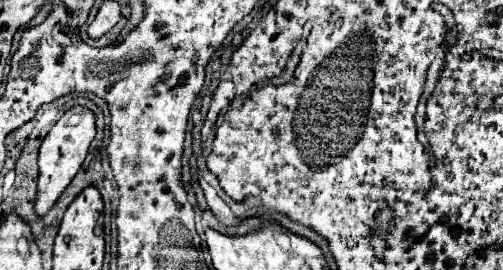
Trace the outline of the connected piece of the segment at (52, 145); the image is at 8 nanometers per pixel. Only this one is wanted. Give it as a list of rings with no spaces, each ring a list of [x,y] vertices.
[[[73,105],[63,113],[63,117],[53,125],[53,129],[47,133],[47,137],[41,143],[39,149],[39,195],[35,203],[35,211],[39,215],[45,215],[57,197],[63,193],[63,189],[71,183],[75,173],[85,161],[85,155],[89,151],[91,141],[97,135],[97,125],[95,125],[95,115],[91,109],[83,105]]]

